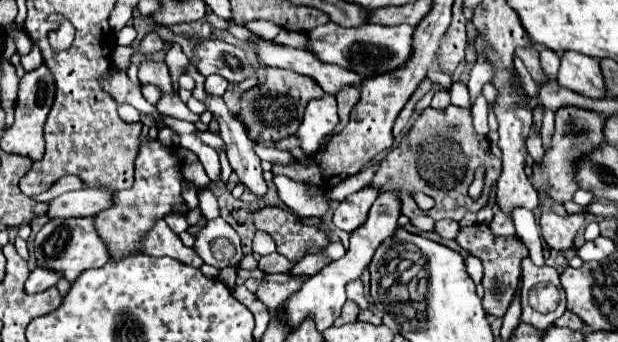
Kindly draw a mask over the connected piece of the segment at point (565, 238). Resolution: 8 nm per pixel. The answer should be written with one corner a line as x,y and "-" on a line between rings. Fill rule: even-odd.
541,198
543,202
543,214
541,214
541,238
545,240
545,244
549,248
555,248
559,252
567,250
573,246
573,238
577,234
577,230
583,224
583,212
579,214
569,214
569,216
559,216
551,210
549,202
545,198

